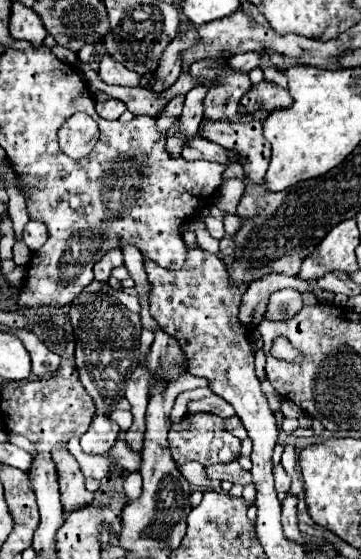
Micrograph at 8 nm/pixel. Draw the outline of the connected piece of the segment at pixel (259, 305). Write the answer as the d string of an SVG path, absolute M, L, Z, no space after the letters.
M271 272L255 282L249 284L245 296L243 296L243 314L239 314L239 320L243 324L255 326L263 320L263 314L267 310L267 300L269 294L281 288L293 288L299 292L314 292L319 302L332 303L335 295L332 292L321 290L317 283L309 284L307 281L297 278L297 276L287 276L287 274L279 274L279 272Z

